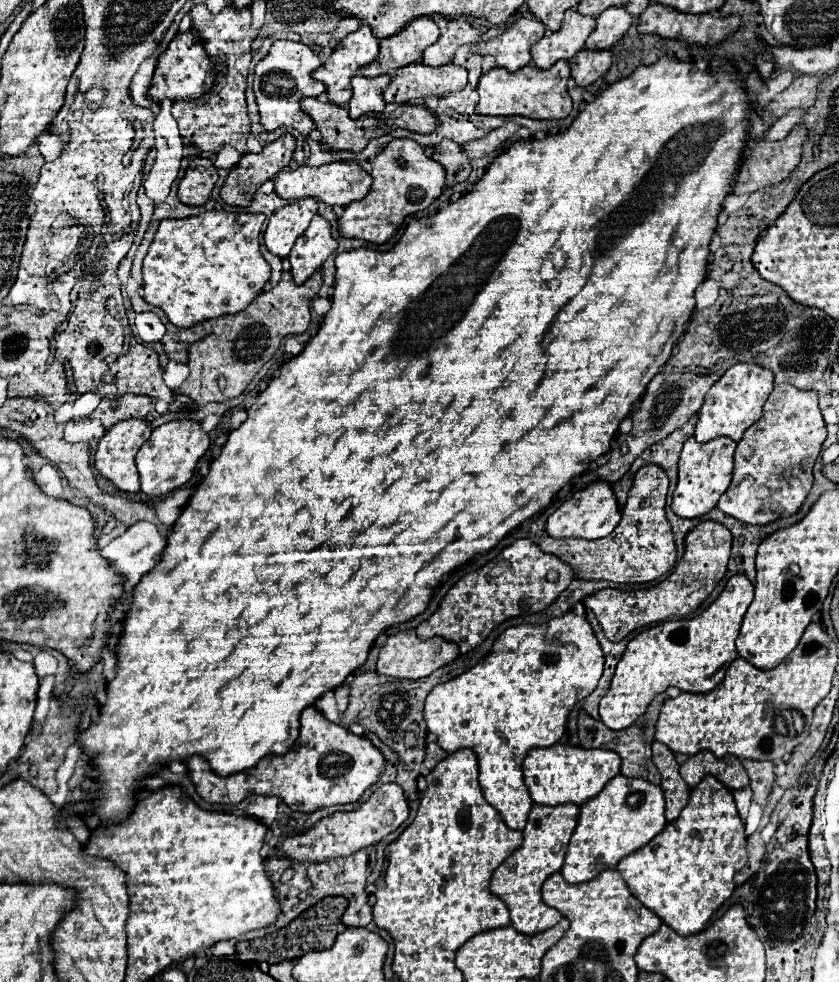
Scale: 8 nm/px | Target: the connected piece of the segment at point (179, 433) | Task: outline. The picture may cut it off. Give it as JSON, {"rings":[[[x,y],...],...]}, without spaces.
{"rings":[[[173,420],[153,430],[147,444],[137,452],[137,470],[141,476],[141,492],[147,496],[165,496],[175,488],[181,488],[195,470],[197,460],[207,452],[209,436],[201,430],[199,422],[193,420]]]}

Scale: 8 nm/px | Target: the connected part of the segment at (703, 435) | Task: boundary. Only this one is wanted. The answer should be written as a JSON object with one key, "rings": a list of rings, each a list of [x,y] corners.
{"rings":[[[735,364],[731,366],[707,392],[705,402],[699,410],[699,420],[695,426],[695,440],[709,442],[717,436],[729,436],[739,442],[743,432],[761,418],[761,408],[773,390],[773,372],[761,368],[759,364]]]}

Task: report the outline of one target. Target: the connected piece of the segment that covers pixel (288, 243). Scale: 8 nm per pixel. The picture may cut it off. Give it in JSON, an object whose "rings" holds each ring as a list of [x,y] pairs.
{"rings":[[[301,198],[293,204],[277,208],[269,216],[267,230],[263,234],[267,250],[277,254],[279,258],[285,258],[291,252],[297,236],[301,236],[307,230],[315,212],[317,212],[315,198]]]}

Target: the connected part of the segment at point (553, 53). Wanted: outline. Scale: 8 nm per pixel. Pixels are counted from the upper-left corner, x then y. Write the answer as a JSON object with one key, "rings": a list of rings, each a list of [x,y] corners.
{"rings":[[[567,10],[563,24],[557,32],[541,38],[531,48],[531,56],[537,68],[551,68],[557,60],[571,60],[585,48],[587,36],[595,28],[593,16],[583,16],[577,10]]]}

